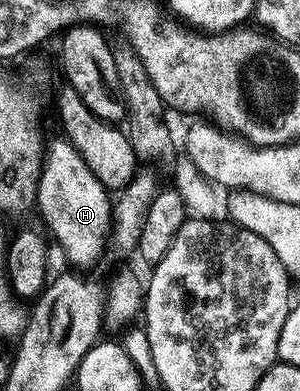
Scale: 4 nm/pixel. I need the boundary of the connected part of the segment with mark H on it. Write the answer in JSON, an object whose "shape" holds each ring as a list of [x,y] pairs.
{"shape":[[[60,136],[46,143],[43,156],[43,167],[39,177],[39,187],[35,197],[35,206],[41,217],[47,221],[47,226],[51,229],[50,237],[59,241],[59,246],[63,249],[63,254],[72,262],[72,267],[87,268],[99,258],[99,253],[109,246],[109,235],[111,234],[111,211],[113,209],[113,198],[106,186],[93,176],[89,170],[89,164],[81,158],[81,152],[77,150],[70,139],[66,136]]]}

